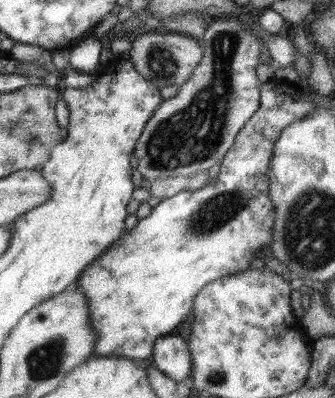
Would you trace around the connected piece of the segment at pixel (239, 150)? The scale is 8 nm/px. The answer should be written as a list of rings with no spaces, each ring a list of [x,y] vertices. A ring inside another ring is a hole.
[[[271,80],[262,82],[260,84],[260,107],[254,111],[254,115],[251,115],[251,119],[246,123],[242,130],[235,135],[235,142],[231,150],[227,152],[224,159],[220,162],[220,173],[215,179],[208,180],[204,187],[197,189],[196,191],[182,191],[178,192],[175,196],[163,199],[154,206],[150,214],[143,219],[136,222],[136,226],[128,232],[124,232],[117,241],[116,246],[110,245],[98,258],[94,258],[79,274],[79,278],[75,281],[75,284],[71,287],[76,287],[82,291],[86,303],[88,303],[88,323],[90,327],[96,331],[96,345],[94,356],[104,357],[117,357],[124,356],[125,358],[137,359],[138,361],[149,362],[152,357],[152,350],[155,347],[156,338],[170,333],[192,309],[192,303],[195,303],[196,294],[202,290],[202,287],[206,286],[206,283],[212,283],[220,277],[228,277],[235,275],[240,271],[245,271],[246,268],[250,268],[248,261],[250,257],[260,253],[261,247],[266,245],[270,247],[272,242],[272,226],[275,225],[274,207],[271,205],[271,196],[268,193],[268,177],[265,168],[270,166],[271,154],[274,151],[274,145],[276,139],[279,139],[279,133],[286,127],[292,125],[292,122],[306,116],[306,114],[312,114],[316,107],[308,101],[294,101],[290,99],[288,95],[282,95],[271,88],[273,82]]]

